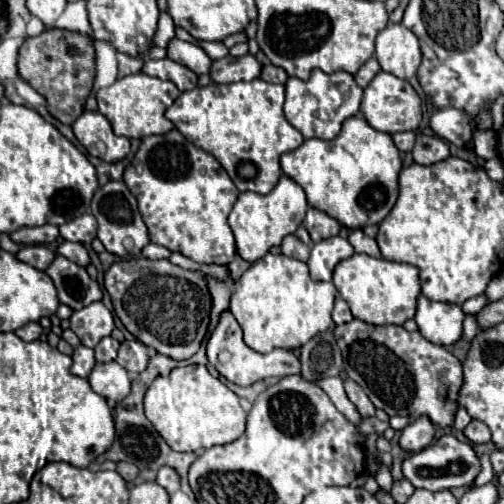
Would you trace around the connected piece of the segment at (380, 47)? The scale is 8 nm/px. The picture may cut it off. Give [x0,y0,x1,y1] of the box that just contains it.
[375,24,421,80]

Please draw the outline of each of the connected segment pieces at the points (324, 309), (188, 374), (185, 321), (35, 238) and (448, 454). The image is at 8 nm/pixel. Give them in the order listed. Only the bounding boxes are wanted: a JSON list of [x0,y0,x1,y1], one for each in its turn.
[[229,252,335,354],[145,364,247,452],[105,258,211,360],[11,226,59,244],[403,434,481,492]]

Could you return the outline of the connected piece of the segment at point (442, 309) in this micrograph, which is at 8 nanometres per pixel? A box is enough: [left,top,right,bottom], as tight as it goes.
[415,296,465,344]

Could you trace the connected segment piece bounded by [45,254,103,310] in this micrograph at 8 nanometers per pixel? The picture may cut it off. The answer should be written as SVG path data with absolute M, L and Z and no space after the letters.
M61 254L55 256L45 272L57 288L59 302L71 310L81 310L103 298L103 290L99 288L97 280L93 280L83 266L63 258Z

